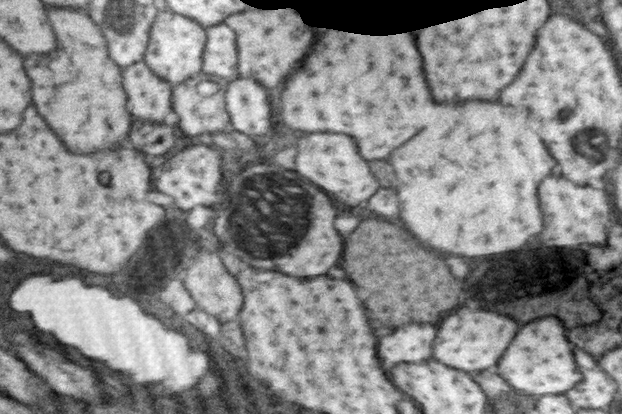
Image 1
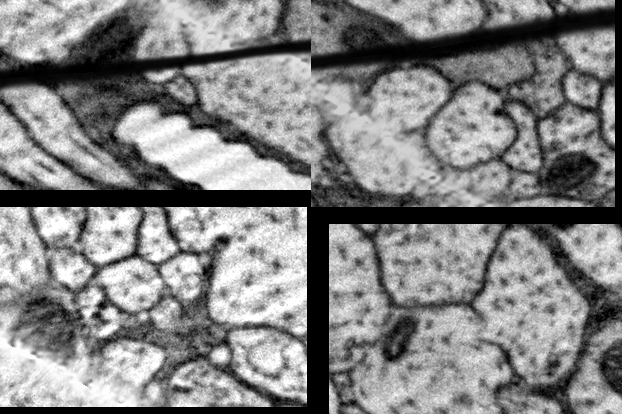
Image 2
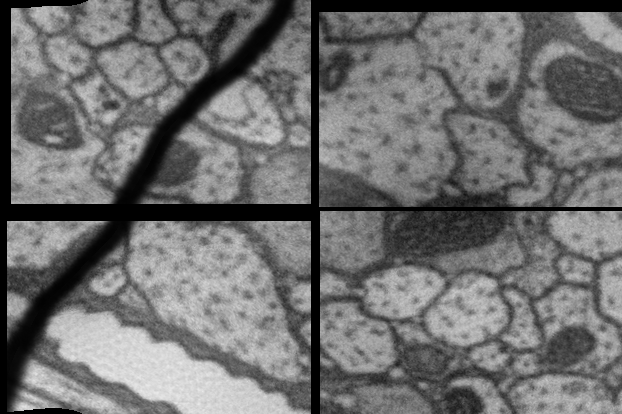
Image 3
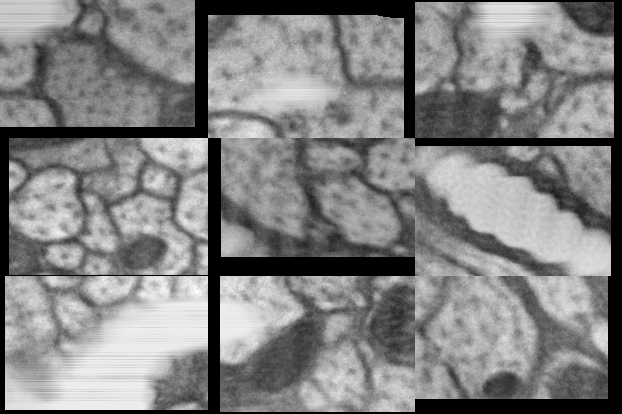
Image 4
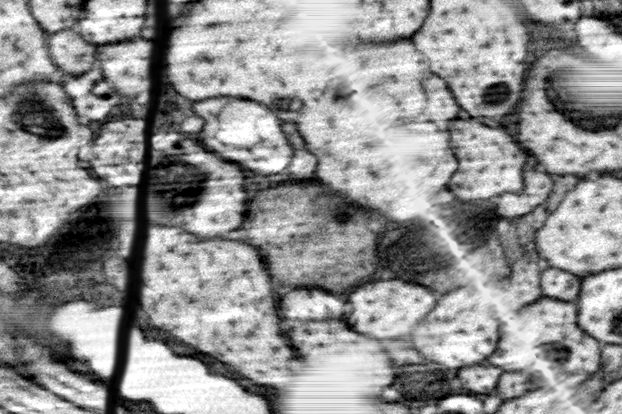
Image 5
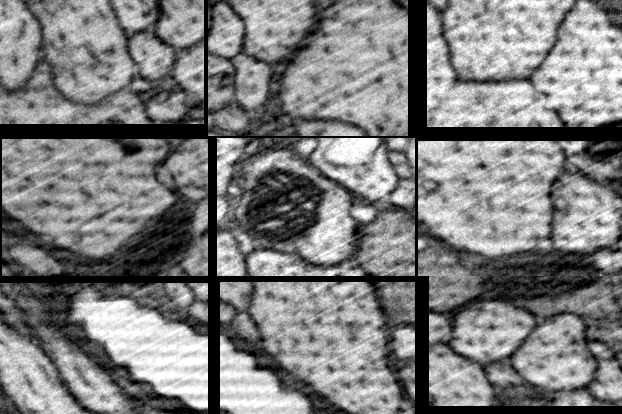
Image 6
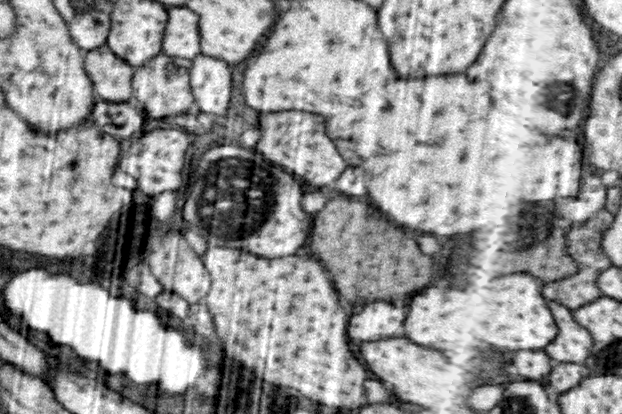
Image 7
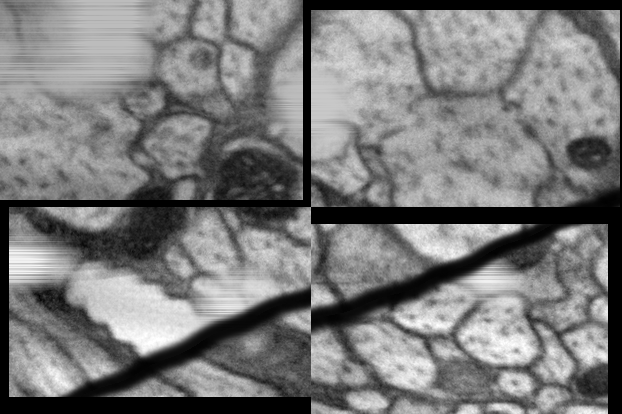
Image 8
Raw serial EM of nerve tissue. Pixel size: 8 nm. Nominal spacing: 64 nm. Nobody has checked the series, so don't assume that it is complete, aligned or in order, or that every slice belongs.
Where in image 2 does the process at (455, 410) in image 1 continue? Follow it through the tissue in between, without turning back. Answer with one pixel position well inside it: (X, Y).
(383, 158)

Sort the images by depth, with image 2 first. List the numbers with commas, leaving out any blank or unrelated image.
2, 3, 5, 4, 6, 8, 7, 1

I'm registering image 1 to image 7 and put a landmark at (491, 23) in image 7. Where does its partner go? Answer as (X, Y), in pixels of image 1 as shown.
(524, 45)

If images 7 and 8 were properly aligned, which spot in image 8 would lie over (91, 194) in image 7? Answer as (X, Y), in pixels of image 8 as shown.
(111, 171)

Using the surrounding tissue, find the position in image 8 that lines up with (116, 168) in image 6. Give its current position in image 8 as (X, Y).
(88, 144)

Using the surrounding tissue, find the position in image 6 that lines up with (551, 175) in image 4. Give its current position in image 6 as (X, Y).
(245, 333)

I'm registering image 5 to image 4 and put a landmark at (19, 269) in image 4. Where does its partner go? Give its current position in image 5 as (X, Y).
(435, 396)

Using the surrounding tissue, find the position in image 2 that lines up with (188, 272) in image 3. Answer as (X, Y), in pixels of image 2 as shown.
(248, 70)

